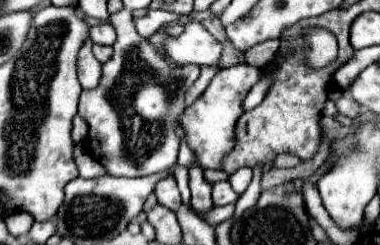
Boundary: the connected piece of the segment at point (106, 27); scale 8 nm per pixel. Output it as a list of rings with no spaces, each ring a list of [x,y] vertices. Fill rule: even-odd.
[[[98,24],[90,28],[90,38],[96,44],[114,44],[116,40],[116,32],[110,24]]]

